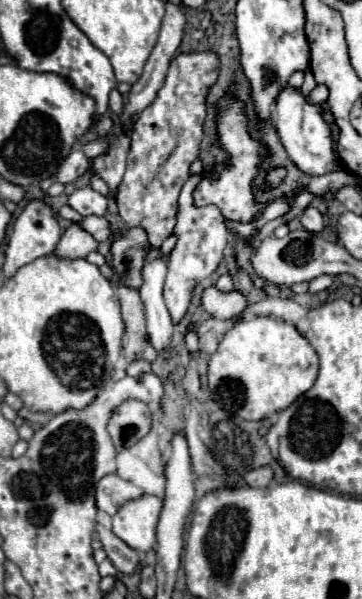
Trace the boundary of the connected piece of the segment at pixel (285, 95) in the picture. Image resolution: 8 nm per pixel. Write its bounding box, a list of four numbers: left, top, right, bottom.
[272,85,342,177]

